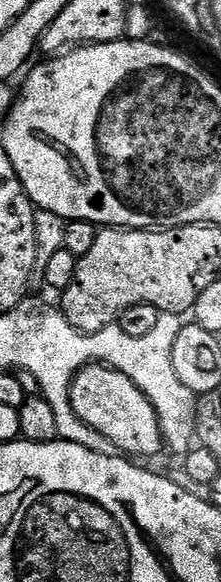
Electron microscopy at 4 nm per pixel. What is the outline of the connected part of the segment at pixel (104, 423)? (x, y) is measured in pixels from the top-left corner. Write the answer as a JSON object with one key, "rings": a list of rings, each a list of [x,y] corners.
{"rings":[[[100,363],[83,366],[71,383],[71,407],[87,427],[111,439],[117,450],[130,458],[153,457],[162,452],[161,424],[155,415],[155,407],[151,407],[147,395],[117,369]]]}

